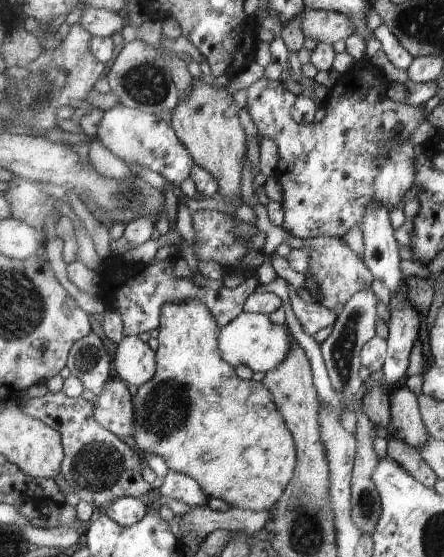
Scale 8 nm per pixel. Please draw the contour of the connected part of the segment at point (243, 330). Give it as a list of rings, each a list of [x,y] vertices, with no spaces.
[[[242,312],[231,323],[220,328],[218,349],[221,358],[233,368],[245,365],[254,373],[265,374],[285,361],[292,343],[291,337],[285,324],[275,325],[264,314]]]

